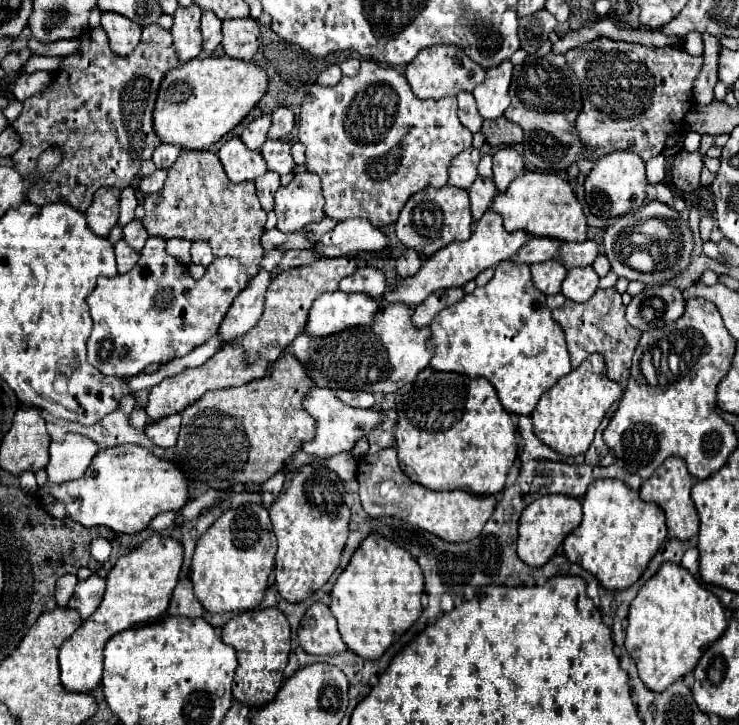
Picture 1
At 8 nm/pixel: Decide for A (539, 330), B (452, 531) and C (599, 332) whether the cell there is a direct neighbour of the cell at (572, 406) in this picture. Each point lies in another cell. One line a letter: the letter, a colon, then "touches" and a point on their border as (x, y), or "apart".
A: touches (549, 389)
B: apart
C: touches (604, 367)

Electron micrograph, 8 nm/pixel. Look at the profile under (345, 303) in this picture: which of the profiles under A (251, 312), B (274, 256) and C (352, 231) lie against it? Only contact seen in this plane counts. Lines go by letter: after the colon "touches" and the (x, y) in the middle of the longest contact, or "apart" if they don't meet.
A: apart
B: apart
C: apart

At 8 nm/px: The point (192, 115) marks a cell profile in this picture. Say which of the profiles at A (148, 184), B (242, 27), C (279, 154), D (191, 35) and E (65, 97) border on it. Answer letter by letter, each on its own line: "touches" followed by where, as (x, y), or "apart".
A: apart
B: touches (237, 57)
C: apart
D: touches (192, 58)
E: touches (155, 103)

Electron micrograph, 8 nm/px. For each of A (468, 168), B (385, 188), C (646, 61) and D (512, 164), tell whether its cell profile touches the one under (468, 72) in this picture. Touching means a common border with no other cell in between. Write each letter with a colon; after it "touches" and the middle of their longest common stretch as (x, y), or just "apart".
A: apart
B: touches (424, 99)
C: apart
D: apart

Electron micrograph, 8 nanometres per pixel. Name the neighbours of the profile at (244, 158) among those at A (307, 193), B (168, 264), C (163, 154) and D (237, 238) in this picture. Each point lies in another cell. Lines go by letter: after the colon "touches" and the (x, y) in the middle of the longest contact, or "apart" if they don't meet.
A: apart
B: apart
C: apart
D: touches (226, 172)

